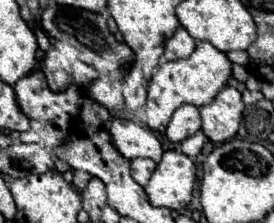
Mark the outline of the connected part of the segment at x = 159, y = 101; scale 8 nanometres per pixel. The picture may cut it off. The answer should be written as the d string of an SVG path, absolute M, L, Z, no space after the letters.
M196 42L196 48L188 58L164 62L158 68L158 72L150 78L148 102L144 106L144 124L152 130L164 132L170 116L180 104L186 102L194 106L208 104L218 94L218 90L226 84L228 76L230 76L230 60L226 58L226 54L214 48L210 42Z

